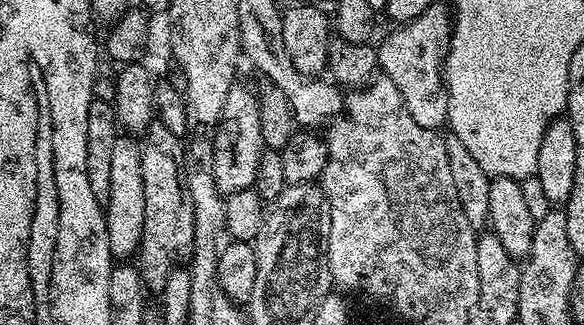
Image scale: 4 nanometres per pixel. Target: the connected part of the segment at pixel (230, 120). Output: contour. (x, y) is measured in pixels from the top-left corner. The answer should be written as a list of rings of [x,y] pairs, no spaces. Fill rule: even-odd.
[[[235,84],[223,100],[221,123],[213,141],[213,175],[217,193],[228,196],[240,190],[250,189],[256,183],[257,169],[263,151],[266,149],[260,134],[260,104],[258,95],[242,84]]]

